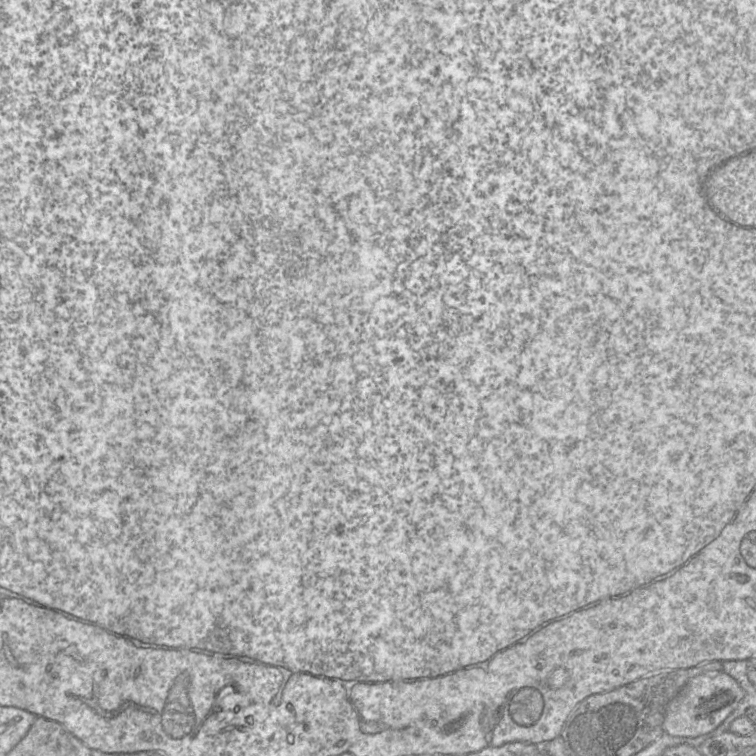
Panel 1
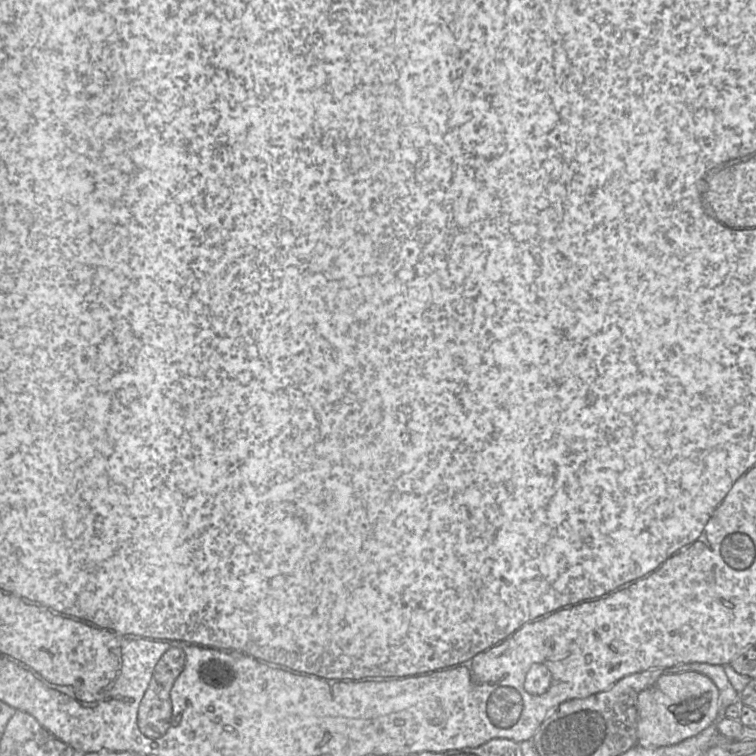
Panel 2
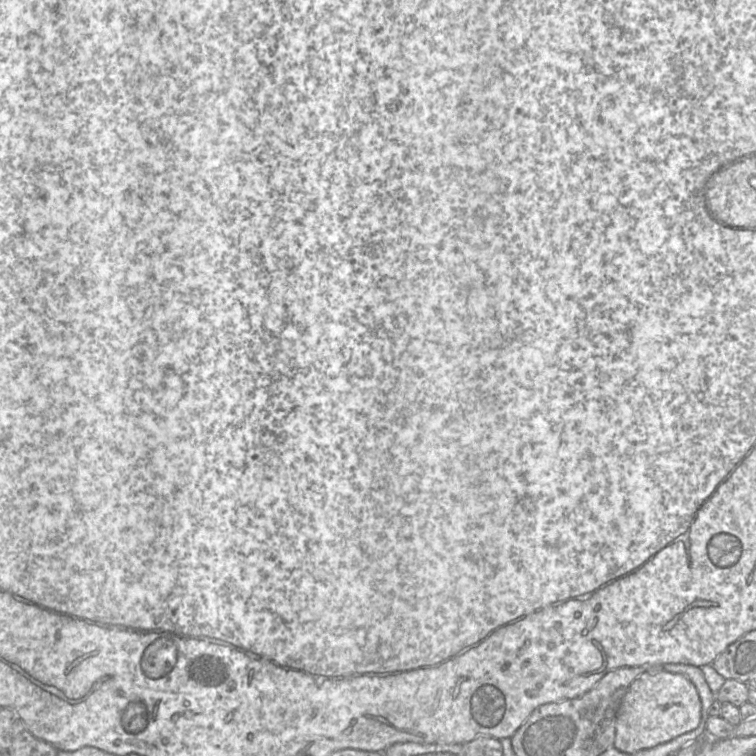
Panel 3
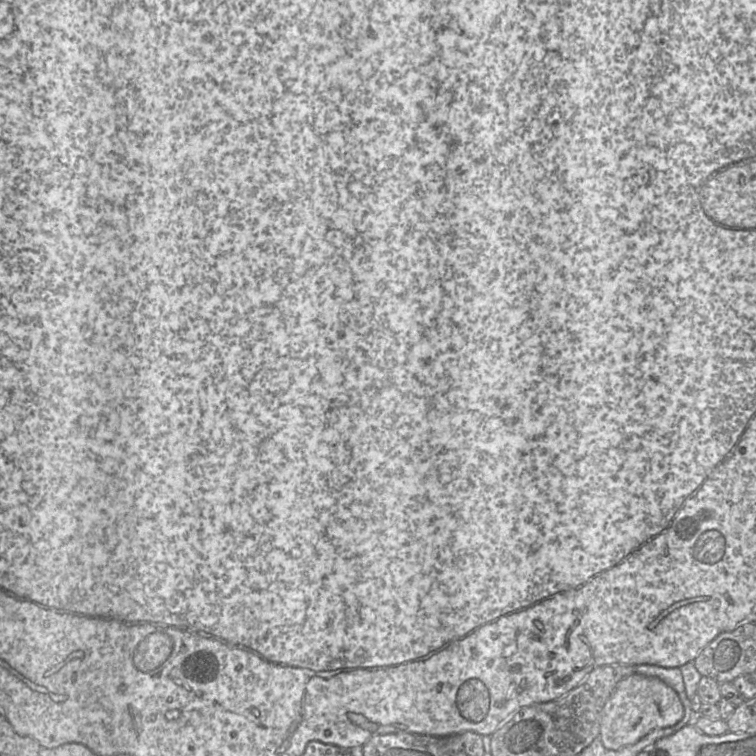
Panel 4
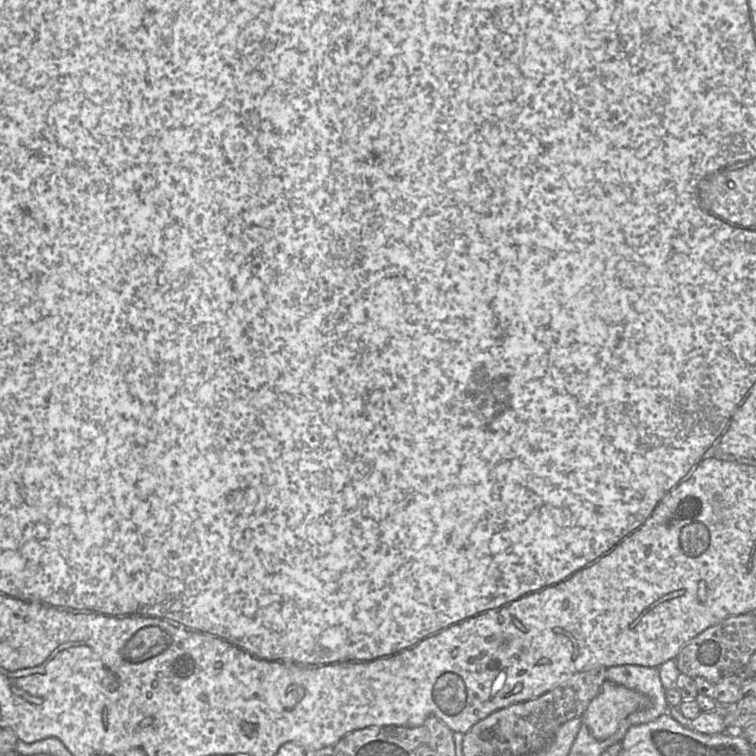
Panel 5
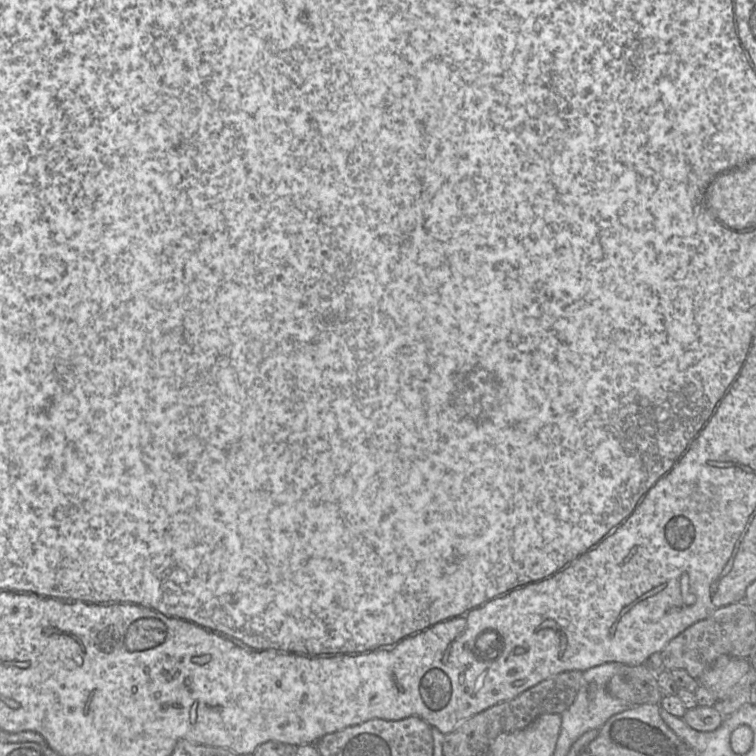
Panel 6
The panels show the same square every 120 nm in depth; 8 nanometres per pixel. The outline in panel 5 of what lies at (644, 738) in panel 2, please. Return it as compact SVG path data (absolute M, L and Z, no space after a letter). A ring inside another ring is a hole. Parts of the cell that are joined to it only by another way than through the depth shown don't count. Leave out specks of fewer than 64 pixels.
M605 681L583 715L591 735L604 741L613 736L620 724L631 714L649 706L642 694L609 681Z

